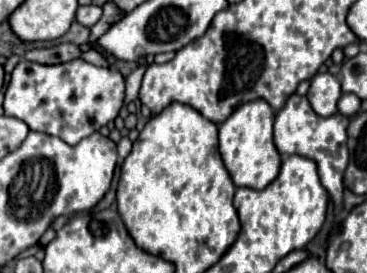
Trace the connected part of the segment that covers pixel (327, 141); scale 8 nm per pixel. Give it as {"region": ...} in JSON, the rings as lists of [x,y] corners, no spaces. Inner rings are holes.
{"region":[[[292,95],[286,105],[276,113],[274,123],[274,143],[280,151],[280,155],[302,155],[318,165],[320,181],[324,189],[334,199],[336,207],[342,205],[342,175],[348,165],[348,149],[346,149],[346,127],[348,119],[340,113],[330,117],[320,117],[312,111],[310,103],[302,95]]]}

